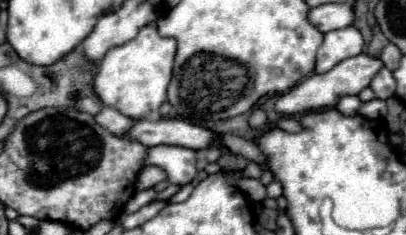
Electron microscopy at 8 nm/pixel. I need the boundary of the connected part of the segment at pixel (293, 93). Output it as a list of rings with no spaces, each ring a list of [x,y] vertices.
[[[358,54],[354,58],[346,58],[340,64],[336,64],[332,70],[324,72],[324,74],[312,74],[308,78],[304,78],[300,84],[296,84],[294,88],[290,88],[286,94],[280,94],[276,98],[274,108],[282,114],[282,116],[298,116],[302,112],[310,112],[310,110],[318,110],[324,106],[336,106],[336,102],[346,96],[346,94],[360,94],[360,90],[364,90],[366,86],[370,86],[372,76],[382,68],[382,60],[370,54]]]

